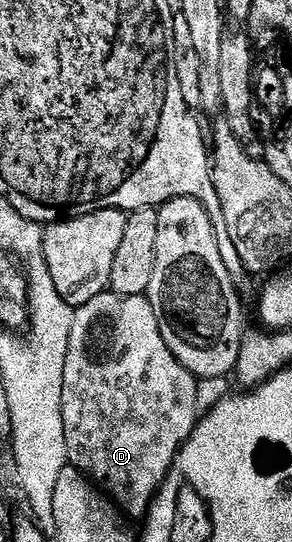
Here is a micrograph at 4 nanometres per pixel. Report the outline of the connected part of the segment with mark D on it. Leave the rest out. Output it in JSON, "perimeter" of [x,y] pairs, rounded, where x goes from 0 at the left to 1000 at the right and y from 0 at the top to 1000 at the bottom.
{"perimeter":[[[346,537],[257,572],[212,710],[212,777],[233,851],[336,895],[442,959],[479,961],[503,952],[606,836],[658,803],[685,766],[675,710],[671,694],[610,668],[568,637],[503,546],[432,550]]]}

